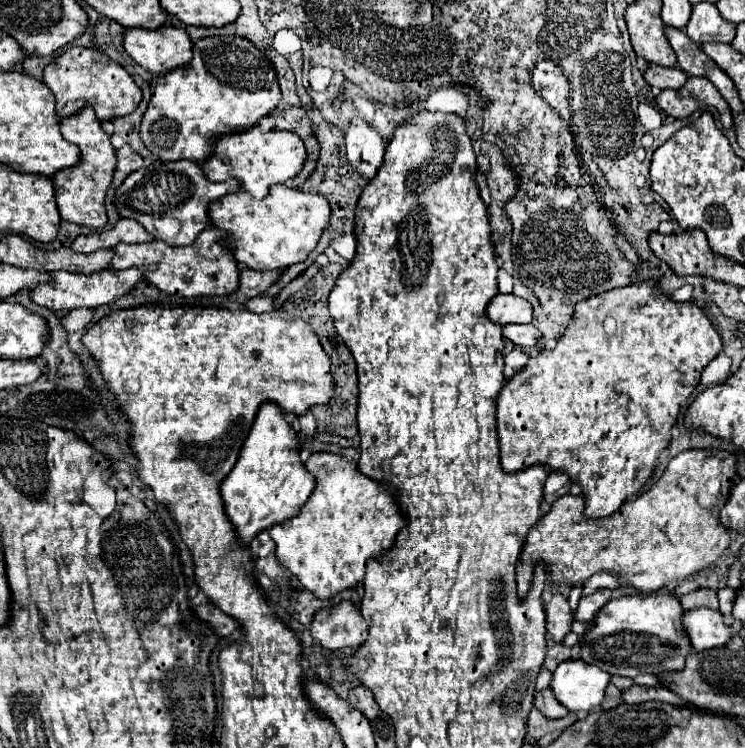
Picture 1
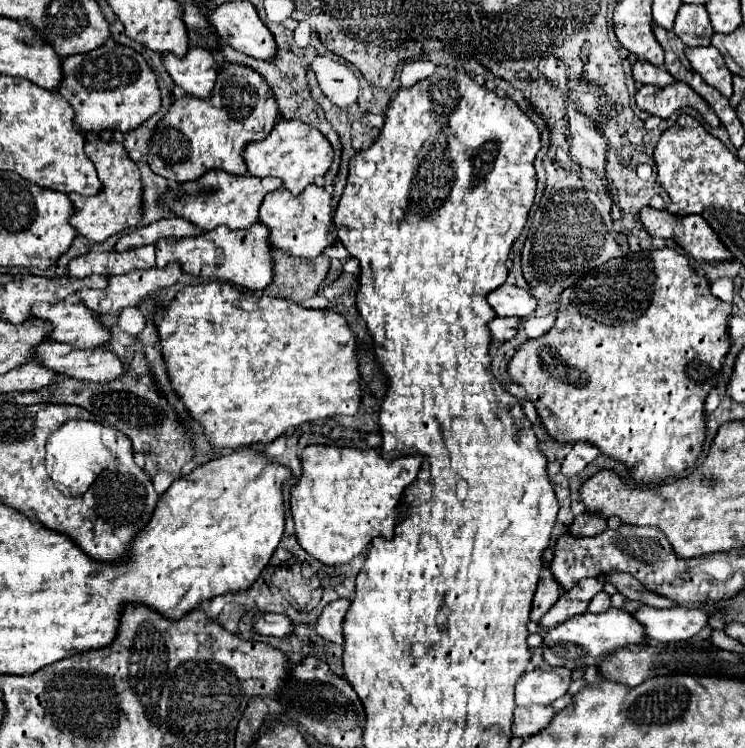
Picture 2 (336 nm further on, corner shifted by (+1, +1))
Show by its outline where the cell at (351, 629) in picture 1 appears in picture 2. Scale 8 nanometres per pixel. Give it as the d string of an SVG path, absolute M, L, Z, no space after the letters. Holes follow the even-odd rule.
M337 599L329 603L317 621L317 627L315 627L317 635L331 643L343 645L343 619L349 605L351 605L349 599Z

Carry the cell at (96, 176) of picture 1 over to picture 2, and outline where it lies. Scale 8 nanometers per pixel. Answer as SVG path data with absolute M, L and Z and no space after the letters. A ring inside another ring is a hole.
M89 141L85 145L85 153L89 155L91 163L95 165L99 179L103 183L103 191L95 197L83 197L83 195L69 195L75 213L71 217L71 225L87 239L91 241L105 241L107 237L121 233L125 229L137 227L141 217L143 217L143 201L141 201L141 193L143 193L143 185L141 185L141 173L139 167L129 159L125 147L121 143L115 141Z

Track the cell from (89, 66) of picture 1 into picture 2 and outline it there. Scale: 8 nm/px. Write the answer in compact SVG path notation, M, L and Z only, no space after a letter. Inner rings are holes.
M113 37L99 49L83 53L83 55L71 55L63 61L63 81L57 89L57 93L73 107L75 111L75 125L79 131L99 133L99 131L131 131L145 123L151 115L155 115L161 109L161 93L155 79L155 73L151 71L149 63L143 59L141 53L137 53L131 47L119 45Z

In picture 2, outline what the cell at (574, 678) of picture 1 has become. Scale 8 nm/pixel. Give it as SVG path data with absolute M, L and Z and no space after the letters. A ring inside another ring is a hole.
M541 665L527 671L515 685L515 705L551 705L563 697L571 683L571 671L551 665Z

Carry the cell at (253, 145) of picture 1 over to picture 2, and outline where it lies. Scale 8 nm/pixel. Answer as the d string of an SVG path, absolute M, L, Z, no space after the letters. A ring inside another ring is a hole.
M283 119L273 127L267 139L247 145L243 157L249 175L279 177L293 195L299 195L307 185L315 181L315 177L323 177L329 171L333 161L333 147L319 129L297 119Z

